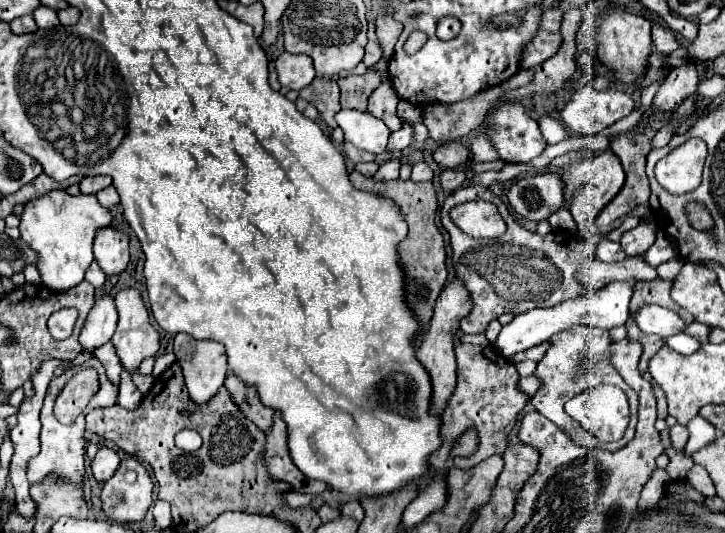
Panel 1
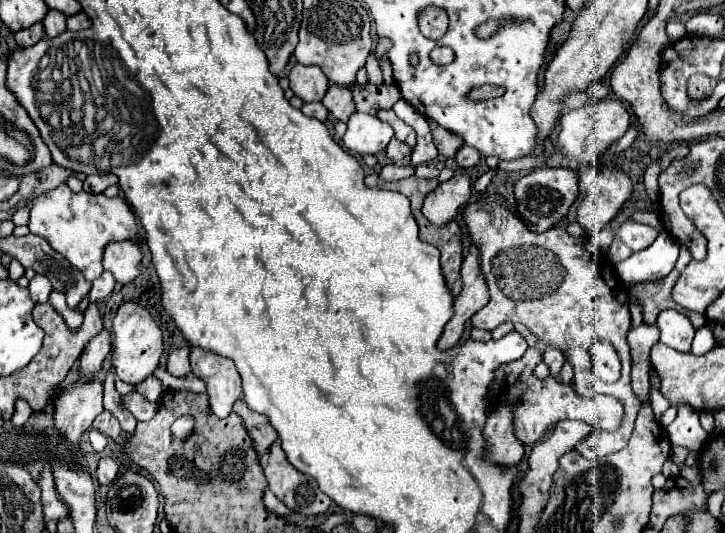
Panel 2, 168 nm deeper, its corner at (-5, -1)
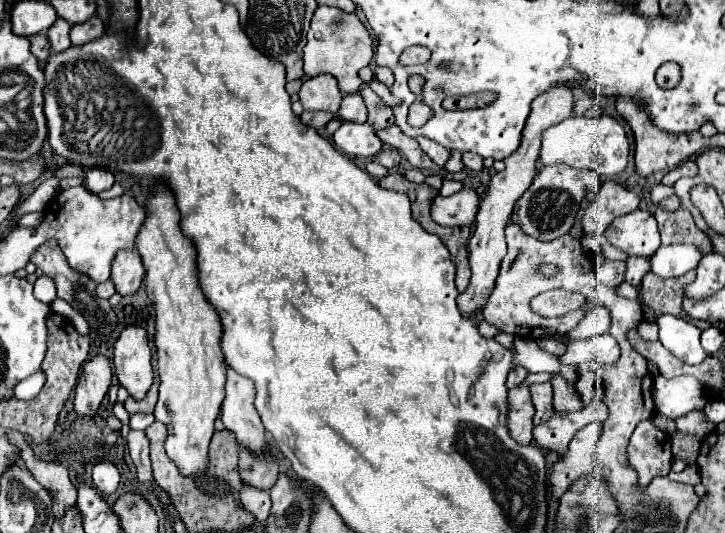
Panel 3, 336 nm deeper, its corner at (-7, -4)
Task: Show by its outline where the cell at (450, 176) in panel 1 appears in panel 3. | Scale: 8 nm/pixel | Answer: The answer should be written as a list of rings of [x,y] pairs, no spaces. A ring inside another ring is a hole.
[[[461,188],[451,196],[437,196],[431,204],[431,218],[441,226],[469,226],[475,220],[479,198],[473,188]]]

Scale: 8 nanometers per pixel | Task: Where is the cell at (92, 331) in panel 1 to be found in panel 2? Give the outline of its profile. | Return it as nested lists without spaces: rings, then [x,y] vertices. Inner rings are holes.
[[[103,331],[101,335],[93,337],[93,341],[81,353],[79,375],[87,377],[87,379],[95,377],[101,371],[103,361],[109,355],[109,351],[111,351],[111,333],[109,331]]]

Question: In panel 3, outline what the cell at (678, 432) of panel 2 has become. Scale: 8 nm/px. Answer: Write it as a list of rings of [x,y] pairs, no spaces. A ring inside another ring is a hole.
[[[657,376],[653,382],[653,398],[655,410],[671,420],[677,420],[693,410],[703,410],[707,404],[703,384],[693,376]]]

